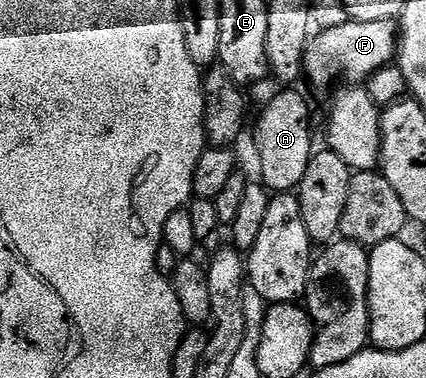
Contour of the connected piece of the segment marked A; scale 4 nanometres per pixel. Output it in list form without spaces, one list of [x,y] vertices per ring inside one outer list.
[[[278,89],[275,96],[261,108],[262,116],[254,127],[254,143],[258,146],[260,182],[271,193],[297,192],[308,161],[314,156],[316,144],[310,132],[310,103],[298,89]]]

